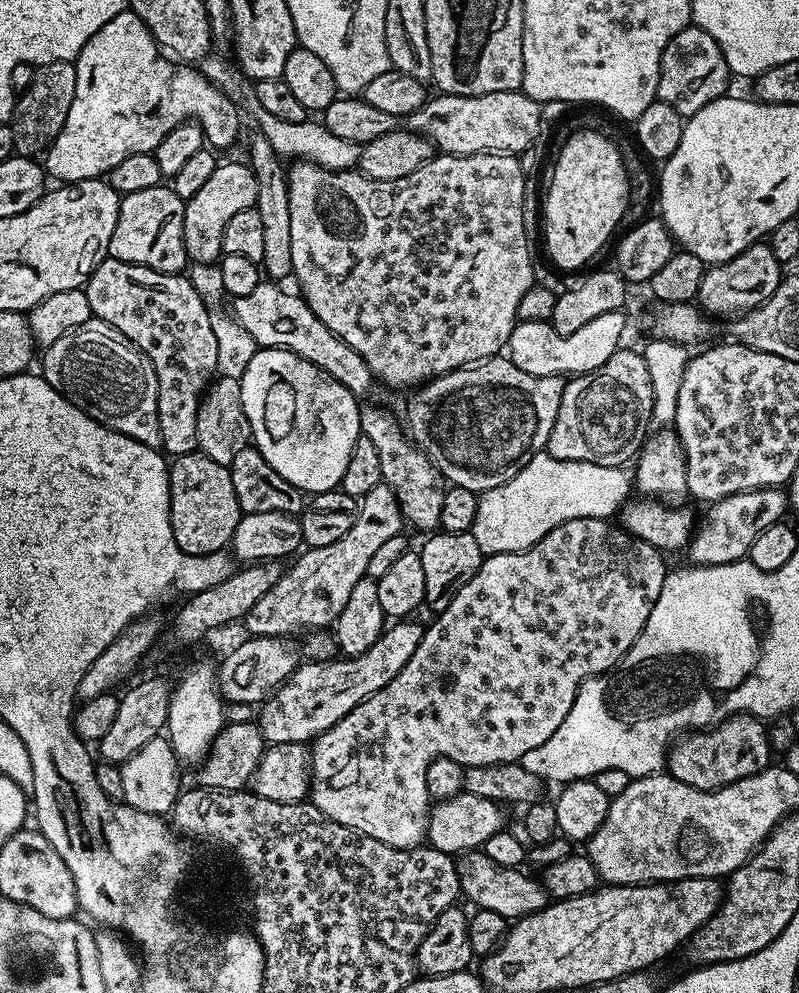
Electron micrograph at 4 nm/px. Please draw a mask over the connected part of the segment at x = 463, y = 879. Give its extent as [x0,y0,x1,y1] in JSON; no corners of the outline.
[456,850,550,922]

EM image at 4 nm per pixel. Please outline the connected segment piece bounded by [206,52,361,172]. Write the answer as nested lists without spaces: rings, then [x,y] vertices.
[[[209,53],[206,58],[206,75],[216,88],[222,90],[236,108],[240,109],[247,117],[248,115],[258,126],[257,131],[270,142],[270,146],[281,158],[292,157],[292,160],[303,160],[307,163],[318,164],[324,169],[332,169],[335,172],[351,171],[355,169],[360,162],[361,145],[349,144],[342,138],[334,138],[327,134],[320,134],[320,126],[313,119],[306,119],[302,122],[290,123],[278,118],[274,114],[267,113],[258,101],[255,83],[232,61],[220,57],[218,53]]]

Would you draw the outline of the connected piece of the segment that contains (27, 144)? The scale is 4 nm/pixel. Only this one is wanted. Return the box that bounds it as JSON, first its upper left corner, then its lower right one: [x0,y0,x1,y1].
[10,61,78,158]

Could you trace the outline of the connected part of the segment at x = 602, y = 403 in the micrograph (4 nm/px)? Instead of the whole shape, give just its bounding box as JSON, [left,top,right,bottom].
[547,346,654,468]

